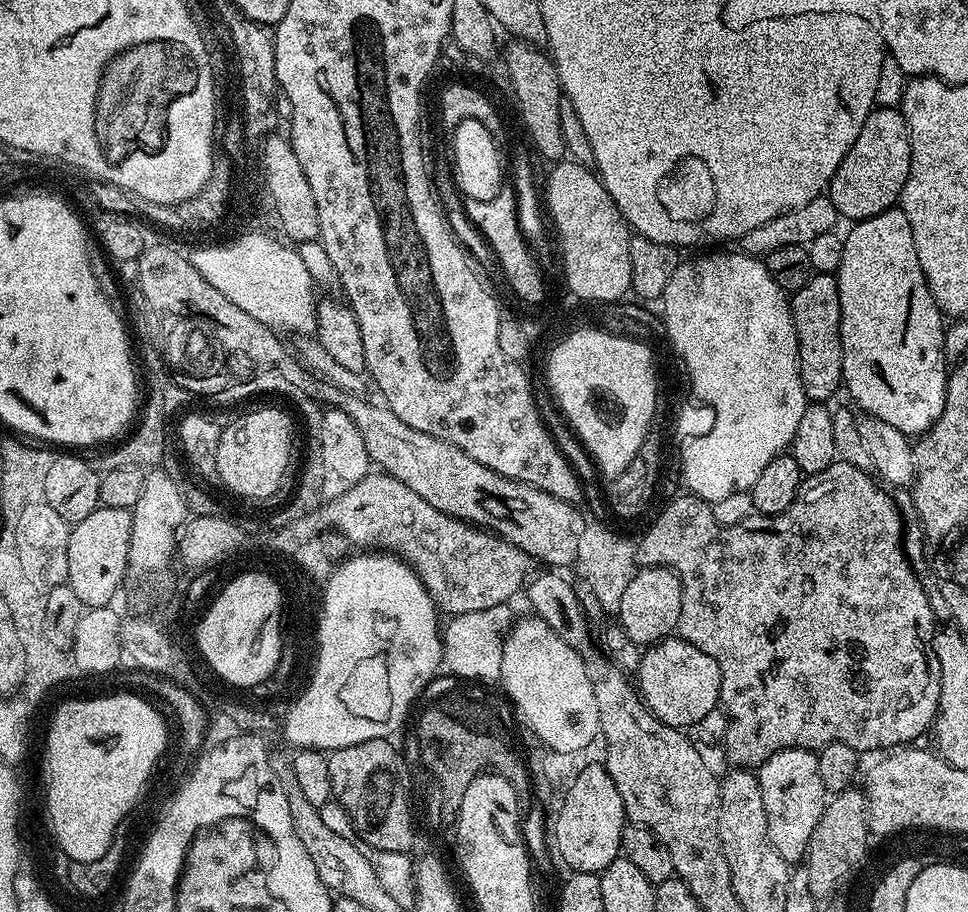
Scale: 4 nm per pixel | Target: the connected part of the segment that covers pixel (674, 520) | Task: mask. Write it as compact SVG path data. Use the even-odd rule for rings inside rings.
M837 459L835 464L826 466L826 470L813 476L804 476L794 502L790 502L782 514L753 514L742 518L742 522L734 526L722 526L714 518L709 501L683 494L677 500L670 501L657 514L656 521L645 530L644 537L641 540L639 538L635 563L646 568L671 568L682 582L679 639L698 646L698 650L710 654L710 658L718 662L720 704L728 720L722 749L732 766L756 770L766 762L766 758L783 748L819 750L834 742L842 742L861 754L875 754L880 749L911 745L919 741L916 739L923 732L925 735L931 729L940 705L940 667L932 645L932 639L938 631L938 614L932 609L929 589L924 589L923 582L912 569L915 567L904 554L900 512L883 490L869 473L858 470L858 466L850 466L845 460Z

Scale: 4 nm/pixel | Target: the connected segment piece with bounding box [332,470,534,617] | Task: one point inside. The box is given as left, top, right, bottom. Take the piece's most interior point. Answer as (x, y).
(463, 567)

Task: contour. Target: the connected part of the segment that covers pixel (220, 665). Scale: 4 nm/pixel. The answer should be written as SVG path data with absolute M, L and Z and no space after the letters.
M243 576L241 580L225 588L219 589L214 596L216 605L210 606L208 620L200 628L200 656L209 664L216 676L226 682L236 680L233 685L236 690L252 688L264 679L271 677L279 660L276 658L276 607L280 604L276 588L272 580L265 580L264 576Z

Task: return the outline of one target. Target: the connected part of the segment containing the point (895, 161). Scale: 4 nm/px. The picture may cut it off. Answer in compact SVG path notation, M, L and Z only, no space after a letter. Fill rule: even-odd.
M875 107L862 126L862 134L858 134L854 146L850 146L846 158L842 158L826 195L834 202L837 213L848 222L882 214L899 201L911 161L910 134L899 107Z

